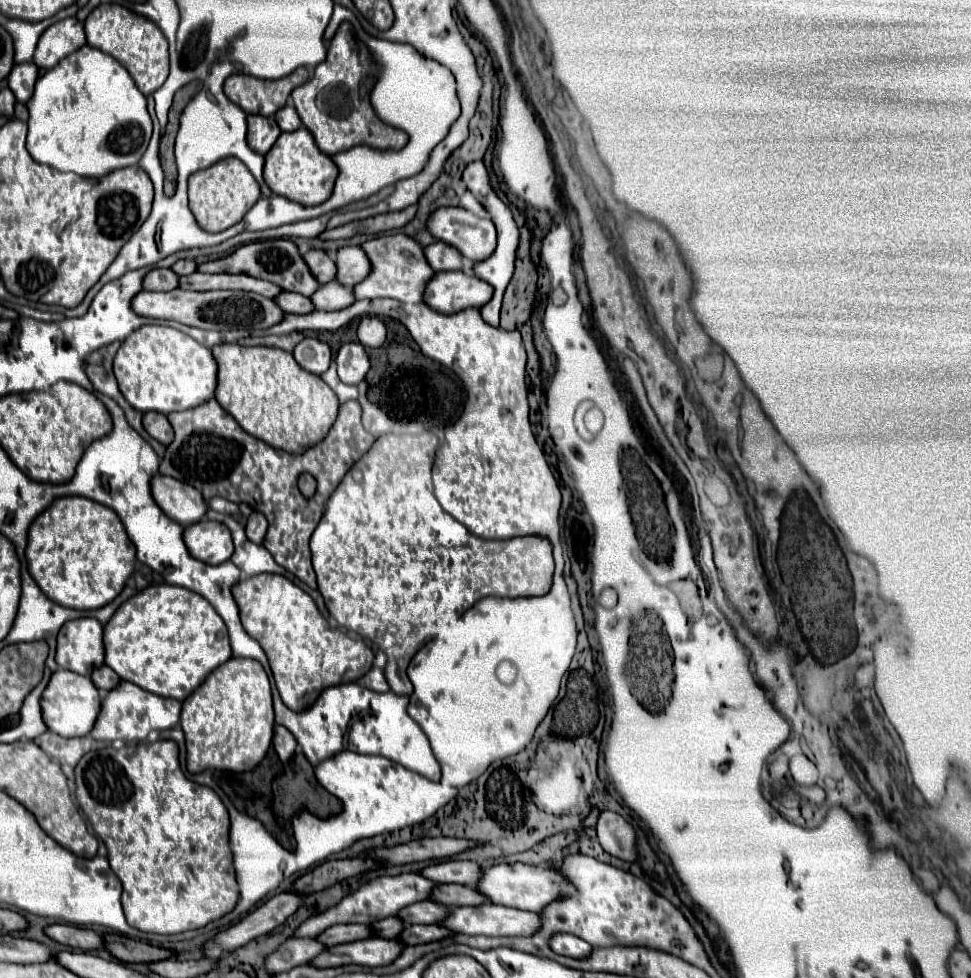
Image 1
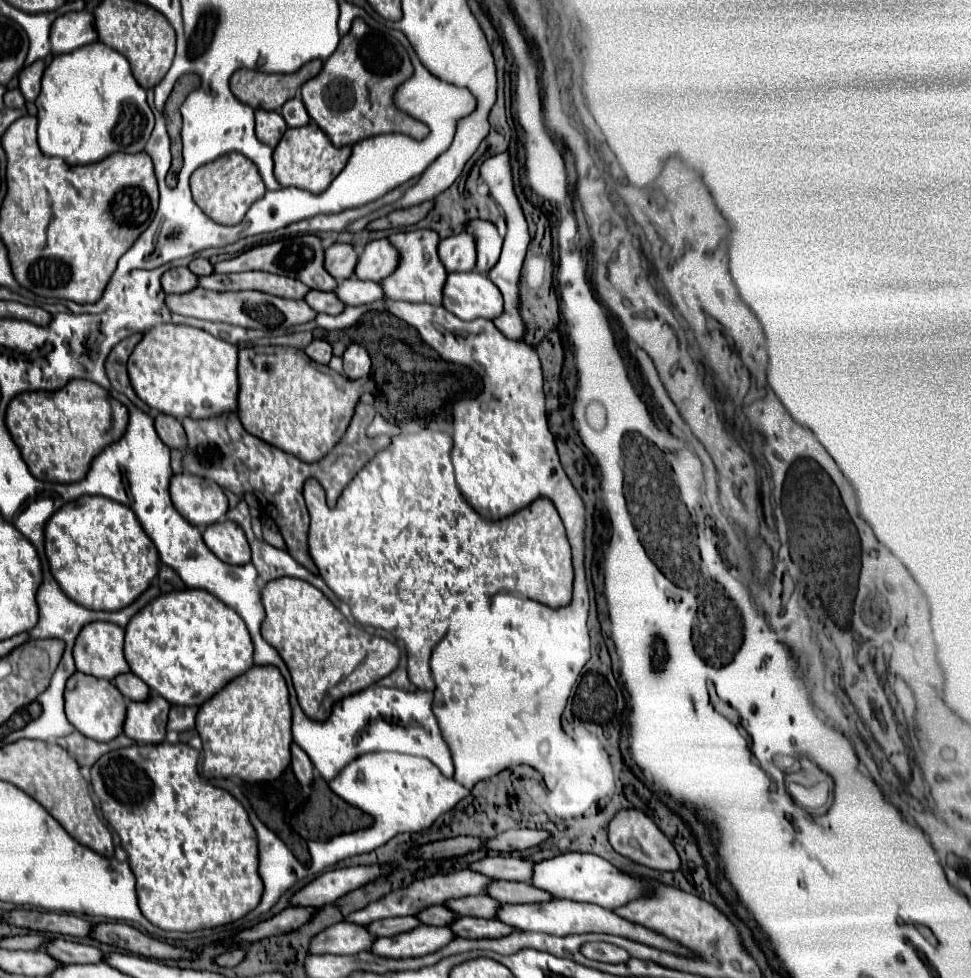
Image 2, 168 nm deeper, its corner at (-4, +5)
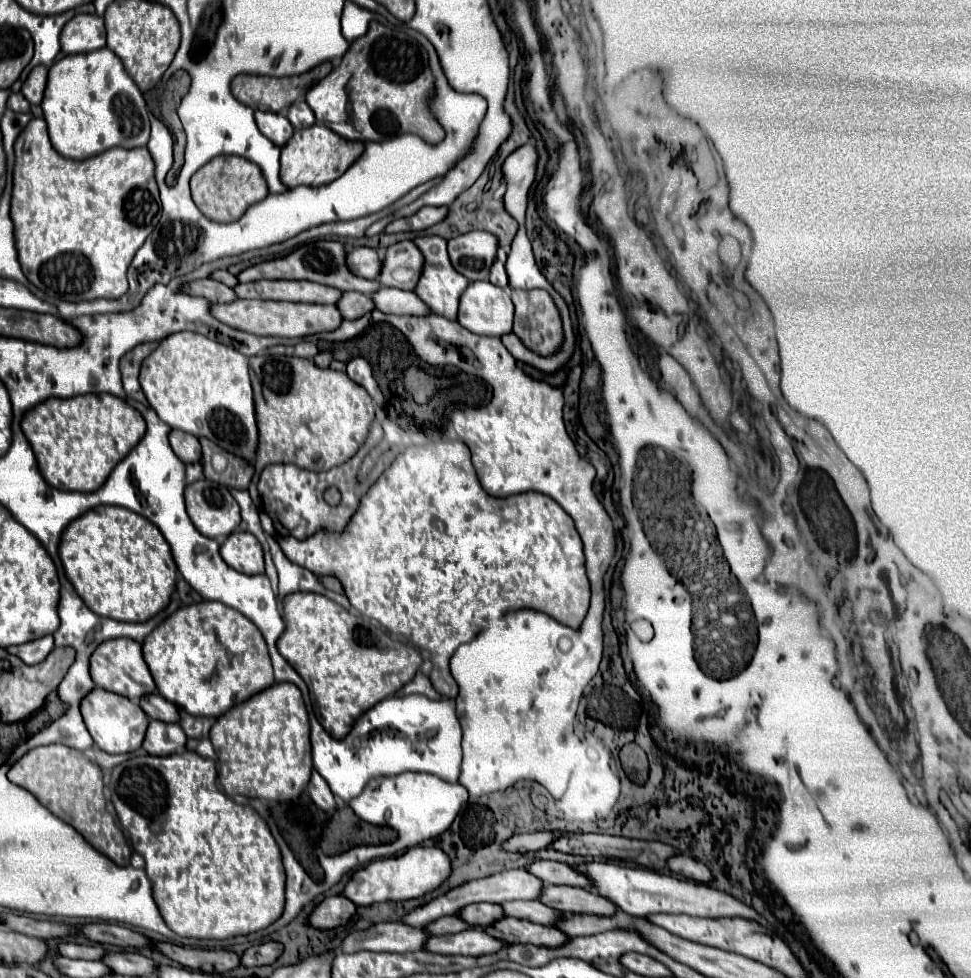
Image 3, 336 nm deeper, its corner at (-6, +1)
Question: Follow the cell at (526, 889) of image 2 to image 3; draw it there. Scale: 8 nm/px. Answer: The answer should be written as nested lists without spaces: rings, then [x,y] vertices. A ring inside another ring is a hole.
[[[543,887],[543,893],[537,897],[539,903],[563,911],[563,913],[591,913],[591,915],[611,915],[615,913],[615,905],[603,901],[603,897],[595,897],[595,893],[587,893],[581,887]]]

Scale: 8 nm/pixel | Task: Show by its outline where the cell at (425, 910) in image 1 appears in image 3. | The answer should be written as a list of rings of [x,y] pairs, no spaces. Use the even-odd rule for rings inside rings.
[[[507,901],[507,903],[501,903],[501,909],[505,917],[525,919],[525,921],[539,923],[539,925],[551,925],[553,919],[561,915],[559,911],[545,907],[539,901]]]

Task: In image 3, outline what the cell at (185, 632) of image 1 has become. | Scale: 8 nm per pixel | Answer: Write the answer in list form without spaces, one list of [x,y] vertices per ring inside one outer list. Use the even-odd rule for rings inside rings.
[[[201,601],[187,607],[179,607],[173,615],[163,619],[145,637],[143,659],[157,685],[157,693],[167,701],[171,701],[173,705],[181,703],[181,709],[191,715],[219,717],[233,705],[245,701],[247,697],[275,683],[267,645],[259,629],[245,615],[217,601]]]

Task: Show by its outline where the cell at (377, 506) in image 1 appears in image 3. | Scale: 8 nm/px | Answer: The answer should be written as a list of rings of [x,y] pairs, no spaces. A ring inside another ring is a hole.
[[[439,441],[439,443],[427,443],[427,445],[413,445],[403,449],[395,461],[381,473],[381,477],[377,479],[377,483],[371,485],[371,489],[361,497],[357,513],[349,519],[349,525],[341,531],[341,533],[333,533],[327,529],[317,531],[315,535],[311,535],[305,541],[291,541],[291,539],[279,539],[279,545],[283,549],[283,553],[287,555],[289,561],[313,571],[315,575],[333,575],[339,579],[349,603],[365,617],[379,621],[385,629],[389,629],[395,635],[405,635],[407,641],[411,641],[415,647],[429,651],[431,653],[431,663],[433,669],[429,673],[431,685],[435,687],[437,693],[441,693],[443,697],[455,697],[457,693],[457,685],[449,673],[449,657],[453,655],[453,651],[461,645],[471,641],[471,637],[477,635],[477,631],[481,629],[481,621],[487,619],[497,619],[498,616],[503,616],[507,611],[513,609],[535,609],[541,613],[547,613],[549,617],[557,619],[563,625],[569,627],[577,627],[589,609],[589,581],[585,575],[585,557],[583,557],[583,545],[581,539],[575,531],[575,525],[571,521],[571,517],[567,513],[563,513],[561,505],[557,501],[553,501],[547,495],[535,493],[535,491],[527,491],[521,495],[511,495],[505,499],[495,499],[489,497],[475,475],[475,469],[471,465],[471,455],[469,449],[463,441]]]

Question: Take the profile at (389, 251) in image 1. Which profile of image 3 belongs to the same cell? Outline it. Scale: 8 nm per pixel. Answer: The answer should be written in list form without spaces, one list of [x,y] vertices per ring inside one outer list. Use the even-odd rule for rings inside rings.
[[[415,237],[413,243],[423,253],[423,271],[421,271],[421,277],[419,277],[413,293],[433,313],[441,313],[443,317],[455,319],[457,317],[457,307],[459,307],[459,297],[465,291],[465,287],[469,285],[469,281],[463,279],[459,273],[455,273],[455,269],[451,267],[449,257],[447,257],[447,241],[443,237]]]

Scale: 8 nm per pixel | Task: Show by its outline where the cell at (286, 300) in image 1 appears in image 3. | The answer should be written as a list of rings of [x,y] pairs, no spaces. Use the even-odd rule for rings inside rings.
[[[347,291],[341,295],[341,299],[335,303],[335,307],[339,309],[343,319],[359,319],[361,315],[365,315],[367,311],[373,309],[373,301],[369,295]]]

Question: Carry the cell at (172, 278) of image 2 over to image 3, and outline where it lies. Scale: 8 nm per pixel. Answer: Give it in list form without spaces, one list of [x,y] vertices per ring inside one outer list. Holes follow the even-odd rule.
[[[199,279],[199,281],[191,281],[191,283],[185,283],[183,287],[183,293],[187,295],[193,295],[193,297],[203,297],[211,303],[231,303],[235,297],[233,289],[219,283],[219,281],[213,281],[213,279]]]

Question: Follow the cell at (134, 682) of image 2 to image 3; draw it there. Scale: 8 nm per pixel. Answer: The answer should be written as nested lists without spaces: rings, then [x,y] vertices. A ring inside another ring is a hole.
[[[157,693],[143,695],[143,697],[139,699],[139,705],[145,709],[145,713],[147,713],[151,719],[159,719],[159,721],[165,721],[165,723],[177,723],[177,721],[179,721],[177,707],[171,705],[167,699],[163,699],[163,697],[157,695]]]

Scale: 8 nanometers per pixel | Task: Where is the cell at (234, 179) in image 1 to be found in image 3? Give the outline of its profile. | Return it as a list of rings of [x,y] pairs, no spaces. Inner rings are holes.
[[[221,155],[211,159],[191,177],[191,195],[207,219],[217,223],[233,223],[241,219],[253,203],[259,203],[267,197],[267,183],[255,163],[237,155]]]

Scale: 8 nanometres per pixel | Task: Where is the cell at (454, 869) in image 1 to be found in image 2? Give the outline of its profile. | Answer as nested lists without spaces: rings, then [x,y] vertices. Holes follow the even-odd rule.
[[[499,855],[499,857],[487,857],[471,865],[471,869],[493,877],[493,879],[505,879],[505,881],[529,881],[533,877],[533,861],[523,859],[523,857],[509,857],[509,855]]]

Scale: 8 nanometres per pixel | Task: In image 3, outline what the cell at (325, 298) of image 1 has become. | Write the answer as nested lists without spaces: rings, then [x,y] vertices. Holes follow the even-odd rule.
[[[381,287],[379,291],[369,295],[371,301],[375,303],[375,309],[383,313],[393,313],[393,315],[417,315],[417,313],[429,313],[423,303],[419,303],[419,297],[415,293],[403,291],[403,289],[391,289],[391,287]]]

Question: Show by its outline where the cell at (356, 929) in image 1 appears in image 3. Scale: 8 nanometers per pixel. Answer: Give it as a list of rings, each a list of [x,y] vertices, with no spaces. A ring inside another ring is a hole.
[[[441,917],[425,927],[425,931],[431,935],[449,935],[449,933],[459,933],[463,929],[471,929],[471,927],[467,927],[467,923],[463,921],[457,921],[457,917]]]

